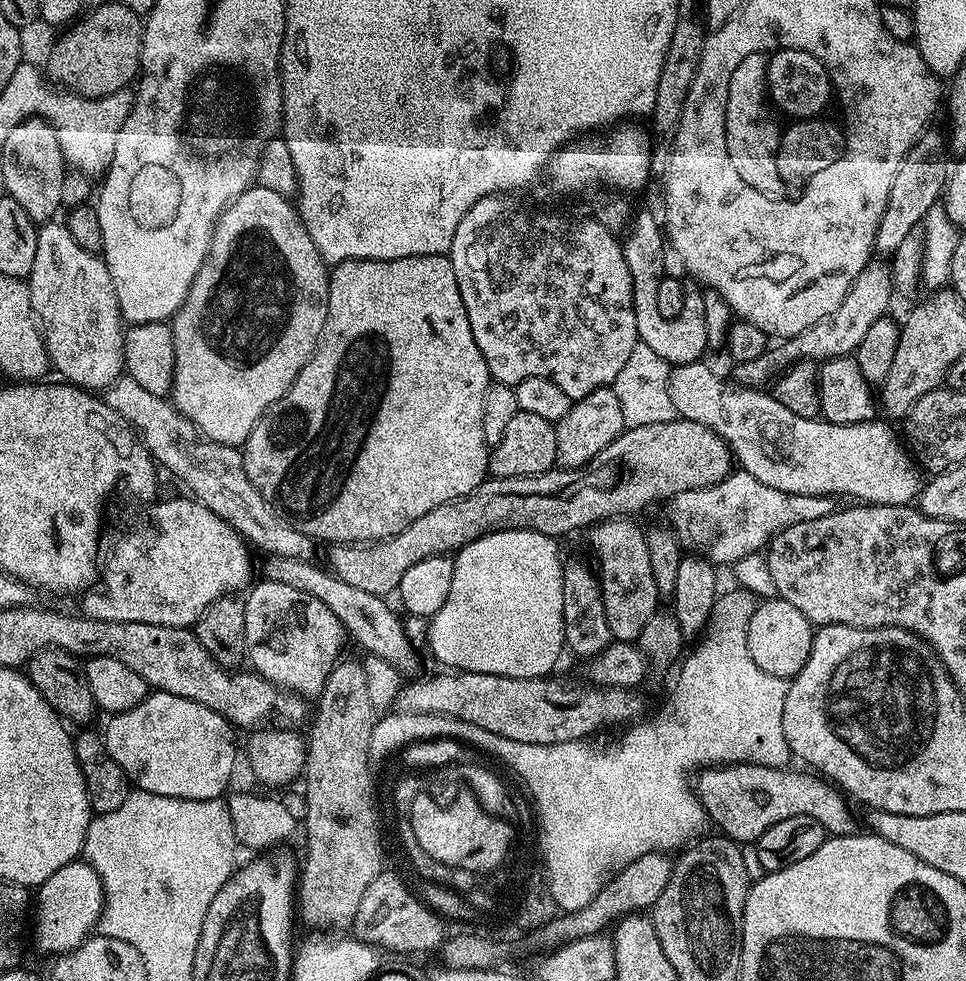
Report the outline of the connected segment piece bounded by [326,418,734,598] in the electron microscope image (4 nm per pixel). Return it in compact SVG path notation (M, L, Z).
M677 418L670 422L654 422L650 426L625 428L621 436L614 438L614 442L610 442L610 446L602 450L602 454L598 454L590 463L580 468L553 466L549 472L522 478L486 478L470 494L454 498L454 502L442 502L442 506L422 514L422 518L414 518L414 522L410 522L406 530L390 538L372 543L331 545L327 549L329 552L326 564L335 576L342 578L342 582L349 586L388 598L391 597L391 592L393 595L399 589L402 574L406 574L406 570L410 570L414 562L422 562L422 558L455 554L470 542L491 532L517 528L561 538L560 536L568 536L579 528L589 529L602 520L636 514L632 512L640 512L643 508L650 507L655 500L668 502L686 490L714 486L725 480L733 468L734 457L728 444L701 422Z

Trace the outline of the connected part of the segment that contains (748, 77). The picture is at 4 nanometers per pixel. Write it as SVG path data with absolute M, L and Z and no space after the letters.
M752 48L742 56L728 74L724 104L722 104L722 134L724 154L738 178L752 188L766 192L780 192L780 180L772 166L772 150L776 144L774 122L762 120L762 76L764 76L764 48Z

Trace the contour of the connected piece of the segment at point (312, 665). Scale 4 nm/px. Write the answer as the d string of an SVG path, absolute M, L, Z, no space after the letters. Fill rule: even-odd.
M261 579L251 585L248 594L244 600L244 643L251 671L285 693L319 697L333 664L341 659L340 647L346 641L346 633L334 610L328 610L308 592L294 586L282 586L282 582Z

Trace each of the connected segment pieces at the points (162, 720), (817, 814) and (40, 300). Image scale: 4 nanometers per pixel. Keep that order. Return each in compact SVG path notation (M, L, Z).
M153 691L138 706L117 712L109 720L112 721L102 728L106 750L110 750L110 758L122 766L137 789L162 792L165 796L187 796L189 800L218 800L229 791L228 783L236 772L238 732L222 714L190 702L190 698L178 698L178 694Z
M751 762L702 768L695 773L694 791L704 807L705 817L711 823L713 820L728 839L741 845L751 845L770 826L782 822L782 818L814 818L825 833L833 836L847 836L857 831L856 820L848 809L849 801L839 788L811 771L788 771Z
M49 222L38 228L38 247L32 273L26 277L30 302L42 329L45 350L51 360L51 367L61 372L67 383L85 390L103 390L114 382L114 378L125 375L124 333L125 321L120 314L114 282L110 270L97 253L82 250L74 238L70 238L67 223Z

